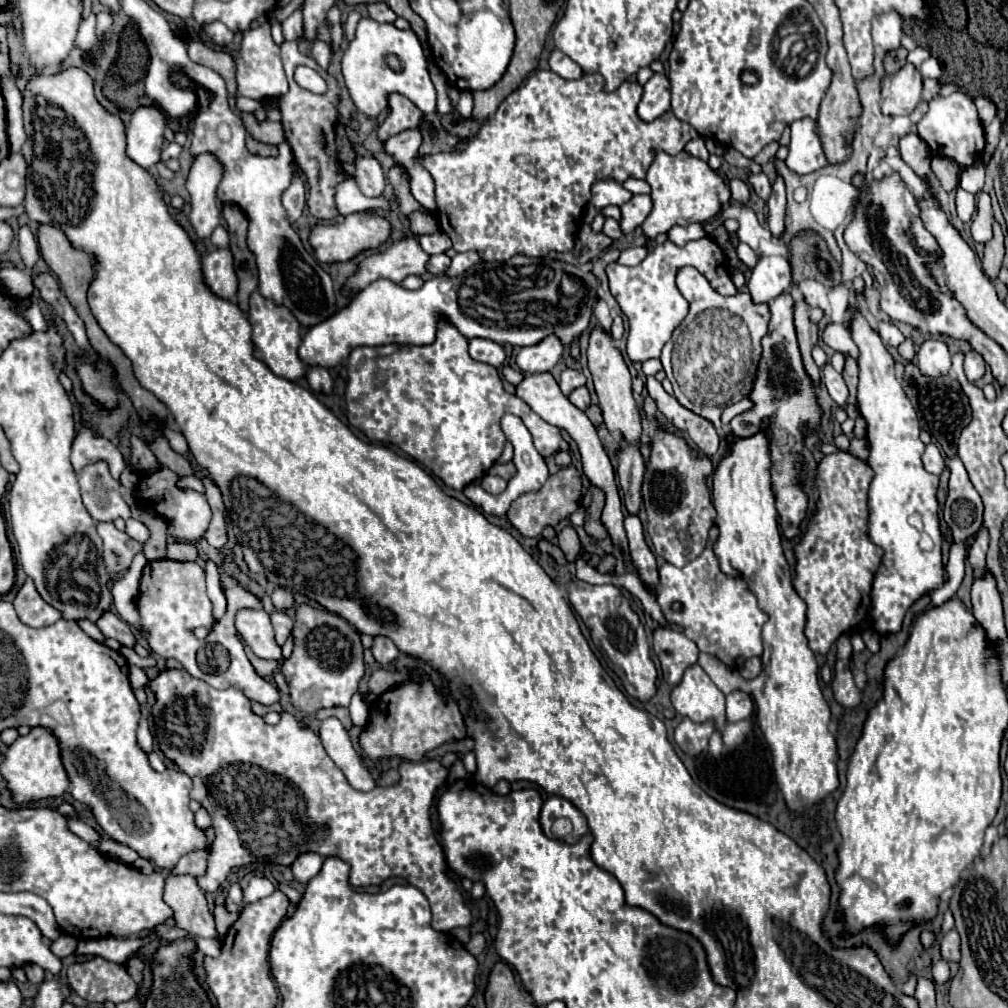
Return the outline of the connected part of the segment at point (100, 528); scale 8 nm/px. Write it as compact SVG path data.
M113 522L97 524L97 532L103 538L103 560L111 574L123 574L131 566L133 556L143 548L139 542L119 532Z

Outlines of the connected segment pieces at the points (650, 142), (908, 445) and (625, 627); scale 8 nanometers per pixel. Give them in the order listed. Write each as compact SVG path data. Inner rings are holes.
M539 70L539 72L531 74L521 88L517 88L513 94L509 94L503 100L499 110L493 114L493 118L487 120L487 124L481 128L481 132L475 138L471 138L465 144L459 144L455 152L439 152L439 154L423 156L423 166L431 172L431 176L435 180L435 200L439 204L437 220L439 220L441 230L451 236L455 252L477 250L483 260L509 260L509 258L513 258L513 254L529 254L529 258L539 258L539 256L547 256L551 250L571 252L573 246L575 246L575 236L577 236L577 230L579 230L579 220L583 216L583 208L591 198L593 182L599 182L599 180L625 182L627 176L629 178L631 176L633 178L645 178L649 164L655 160L655 154L665 152L665 154L675 156L685 148L685 144L691 138L699 136L689 124L677 120L671 110L661 114L661 118L655 118L653 122L641 122L641 118L637 118L637 102L641 100L641 90L643 90L641 84L623 82L613 92L605 92L603 86L605 86L605 80L601 78L601 74L585 74L579 80L565 80L559 74L553 74L551 70Z
M853 310L853 318L849 322L849 332L853 342L859 348L859 384L857 384L857 408L861 412L861 416L867 422L867 442L869 442L869 458L867 464L875 470L875 478L871 480L871 488L869 488L869 538L873 544L881 546L885 550L883 562L875 574L873 580L873 592L871 592L871 600L873 600L873 622L879 634L889 634L889 632L899 632L903 616L907 612L907 608L925 592L931 592L935 588L939 588L945 580L943 574L943 566L941 566L941 532L939 532L939 524L935 518L935 512L929 510L939 510L935 492L937 492L937 484L939 478L929 474L923 464L921 464L921 454L925 450L925 444L919 440L919 420L917 414L911 406L911 402L907 400L901 384L895 378L895 370L893 370L893 356L889 354L887 346L883 344L881 336L871 328L869 320L865 318L865 314L861 310ZM919 512L921 514L921 522L923 527L915 530L907 520L911 514ZM927 532L933 538L933 550L925 552L927 548L921 547L921 534Z
M571 582L569 602L575 608L575 612L581 616L581 620L587 624L587 628L591 630L593 644L597 643L606 653L626 693L641 702L651 700L657 692L657 668L651 660L651 648L645 630L637 614L631 610L629 602L619 592L619 588L613 584L593 586L587 582Z

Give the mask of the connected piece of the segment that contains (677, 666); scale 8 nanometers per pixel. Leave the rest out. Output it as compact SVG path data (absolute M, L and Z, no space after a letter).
M655 628L653 632L653 650L659 658L663 678L675 686L679 684L685 668L697 662L699 648L685 634L673 632L669 628Z

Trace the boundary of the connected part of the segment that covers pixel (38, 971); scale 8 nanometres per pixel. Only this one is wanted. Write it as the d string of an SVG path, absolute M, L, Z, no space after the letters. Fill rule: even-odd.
M27 964L23 967L28 982L31 984L41 984L45 978L45 971L36 964Z

